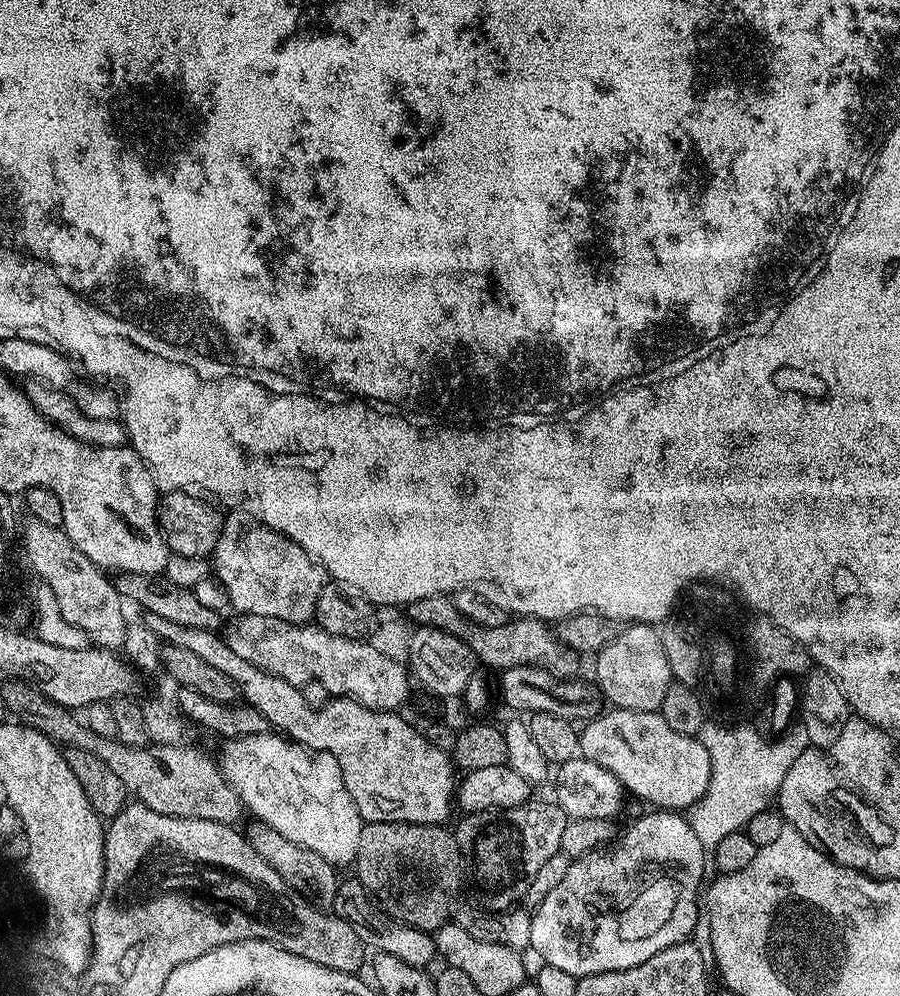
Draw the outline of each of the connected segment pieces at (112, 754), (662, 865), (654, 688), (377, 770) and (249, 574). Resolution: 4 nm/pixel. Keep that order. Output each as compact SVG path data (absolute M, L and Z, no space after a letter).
M96 734L96 748L87 748L86 753L92 753L105 762L114 774L121 779L125 789L141 804L152 810L158 810L158 814L166 814L174 818L194 818L206 822L218 822L219 824L237 823L242 805L238 794L227 784L226 778L221 772L219 763L212 760L204 752L196 748L187 748L187 743L178 744L148 744L146 746L130 746L116 737Z
M648 810L645 816L640 816L628 829L621 831L612 843L605 848L599 848L597 852L591 852L585 856L578 856L573 859L570 870L566 870L562 882L542 898L542 902L532 912L532 925L530 926L530 948L536 951L543 963L550 966L558 966L558 970L566 970L566 974L574 974L576 977L593 976L603 972L614 970L626 970L646 962L646 958L654 958L658 950L666 950L670 946L680 944L689 939L696 928L696 923L702 920L702 885L703 880L703 858L704 850L702 842L694 834L687 819L676 810Z
M629 623L610 643L595 653L596 676L600 692L613 708L659 712L666 690L674 683L666 650L662 650L659 631L650 624Z
M147 613L142 623L155 634L164 644L180 646L190 650L195 656L202 658L209 666L224 674L237 693L241 692L243 703L250 705L277 733L283 734L294 743L303 744L307 749L318 753L325 752L334 756L342 770L342 779L350 792L358 814L364 822L394 822L395 824L439 824L445 823L444 819L454 808L454 797L458 792L458 772L454 767L451 755L438 746L430 746L419 727L407 724L396 712L379 712L367 708L351 698L333 698L326 706L311 708L306 706L297 685L286 682L234 654L225 642L219 631L198 630L198 626L178 626L178 622L170 622L167 618L158 618L158 614Z
M232 510L225 515L214 553L214 576L226 586L237 613L282 618L291 624L307 624L315 617L318 598L330 580L328 571L302 546L261 524L248 510Z

